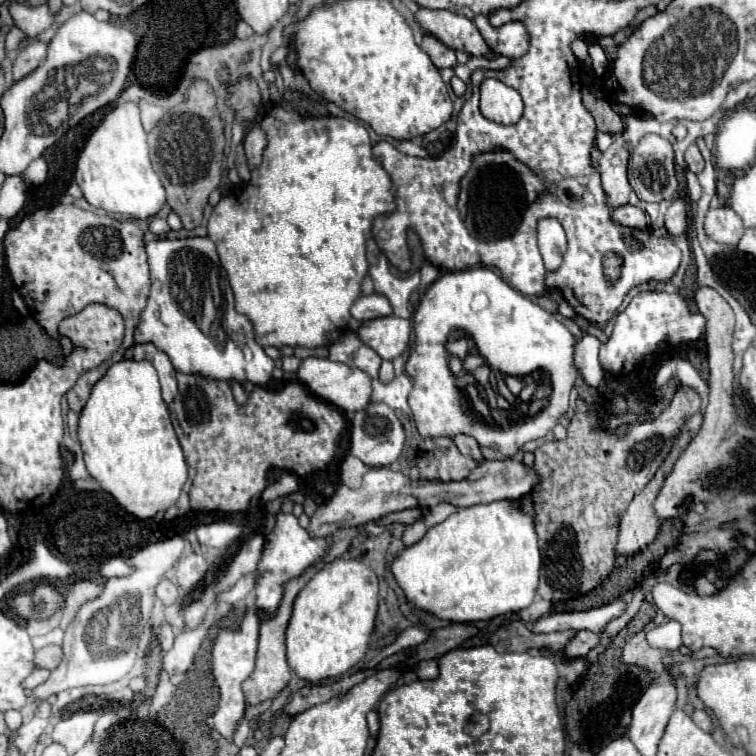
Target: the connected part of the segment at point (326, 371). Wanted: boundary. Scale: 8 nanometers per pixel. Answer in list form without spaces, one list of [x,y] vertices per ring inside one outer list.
[[[309,357],[309,359],[303,359],[295,377],[313,395],[319,395],[319,399],[335,405],[337,409],[341,409],[345,413],[355,413],[355,411],[367,407],[367,403],[371,401],[371,379],[363,371],[347,367],[343,363],[335,363],[335,361],[319,359],[319,357]]]

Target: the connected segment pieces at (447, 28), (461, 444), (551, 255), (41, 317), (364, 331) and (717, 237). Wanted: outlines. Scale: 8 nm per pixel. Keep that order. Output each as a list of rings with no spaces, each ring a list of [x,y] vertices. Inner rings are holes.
[[[419,9],[415,13],[415,19],[419,21],[425,33],[437,37],[451,49],[465,51],[467,55],[473,57],[495,59],[495,53],[485,43],[481,33],[473,29],[471,19],[451,11],[435,11],[435,9]]]
[[[457,435],[457,437],[453,437],[453,443],[457,445],[457,449],[463,455],[473,457],[473,459],[483,459],[483,455],[479,451],[479,443],[473,437],[469,437],[469,435]]]
[[[545,217],[537,225],[537,239],[539,239],[539,251],[543,255],[547,269],[557,269],[561,265],[561,257],[567,249],[567,239],[561,223],[557,219]]]
[[[57,205],[27,215],[19,227],[5,235],[5,259],[13,283],[31,315],[51,337],[63,339],[57,331],[59,321],[79,313],[89,303],[111,303],[125,319],[125,339],[119,351],[103,365],[83,373],[67,393],[69,407],[79,413],[87,403],[93,385],[107,373],[107,367],[121,361],[125,351],[133,345],[133,331],[149,297],[149,267],[143,229],[135,221],[117,221],[109,215],[83,211],[75,205]]]
[[[387,315],[361,323],[355,333],[359,335],[359,339],[363,339],[363,343],[367,343],[367,347],[375,349],[381,359],[395,359],[409,345],[411,323],[409,319]]]
[[[719,207],[719,209],[707,211],[705,231],[713,241],[735,245],[741,239],[745,227],[743,227],[739,215],[731,207]]]

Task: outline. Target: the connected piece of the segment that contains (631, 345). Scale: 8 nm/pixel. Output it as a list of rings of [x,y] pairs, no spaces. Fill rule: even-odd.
[[[641,293],[637,295],[629,307],[615,317],[615,327],[611,339],[601,345],[599,361],[605,371],[616,376],[632,373],[640,365],[645,355],[655,353],[661,343],[668,347],[684,347],[701,339],[705,333],[705,319],[699,313],[691,313],[691,307],[679,293]]]

